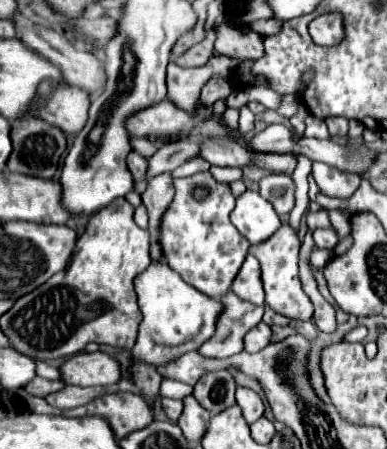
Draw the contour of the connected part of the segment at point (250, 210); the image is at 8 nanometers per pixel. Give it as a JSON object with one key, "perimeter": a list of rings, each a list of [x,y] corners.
{"perimeter":[[[245,191],[237,199],[237,205],[231,213],[231,223],[251,245],[267,241],[281,227],[279,215],[257,191]]]}

